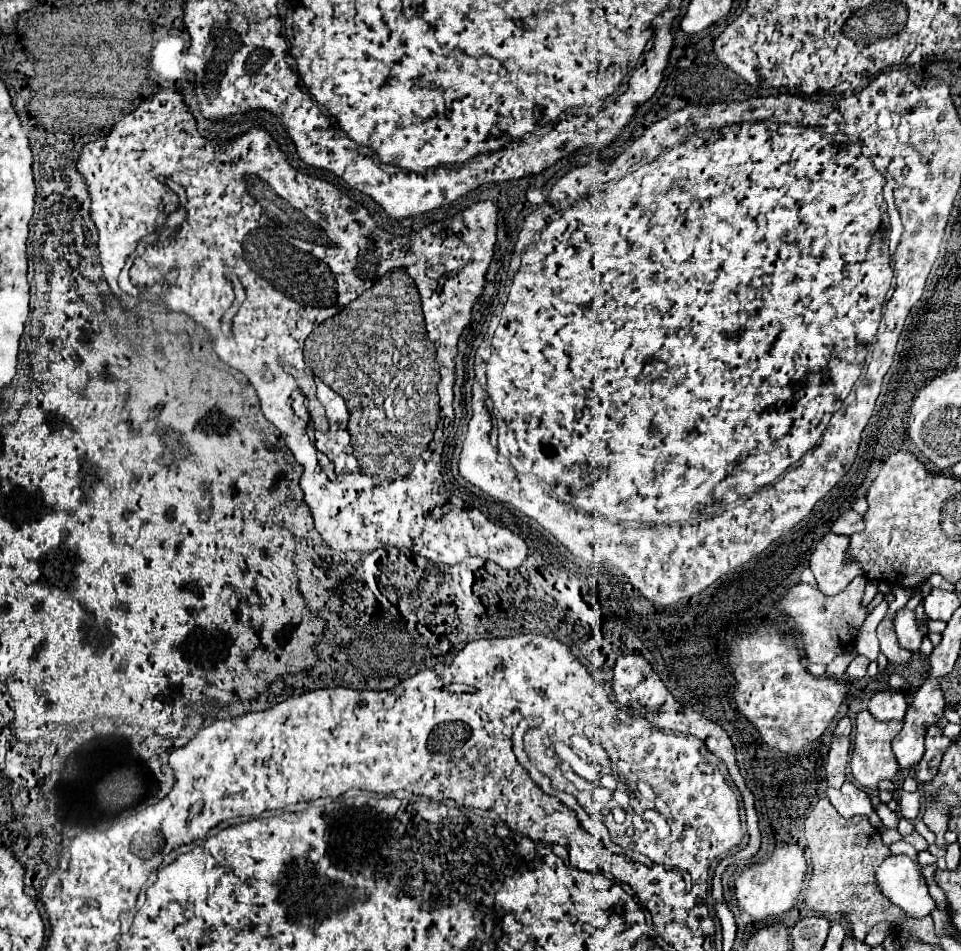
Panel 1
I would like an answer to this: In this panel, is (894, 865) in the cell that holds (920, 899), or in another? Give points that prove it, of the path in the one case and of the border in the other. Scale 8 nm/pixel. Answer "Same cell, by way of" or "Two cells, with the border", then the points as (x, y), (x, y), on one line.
Same cell, by way of (900, 886)

